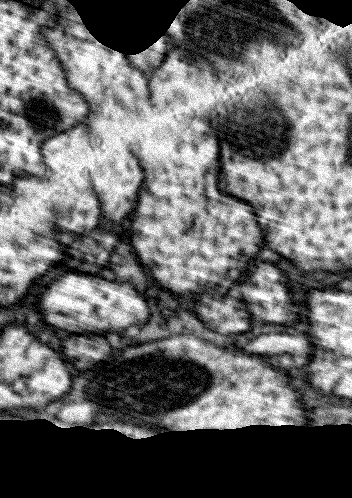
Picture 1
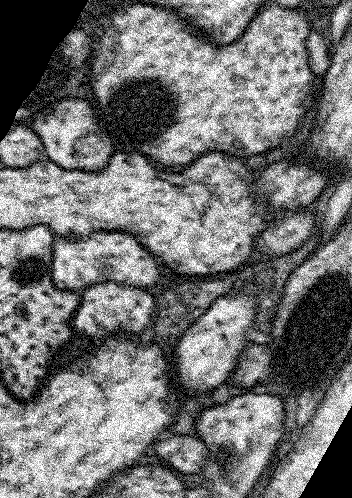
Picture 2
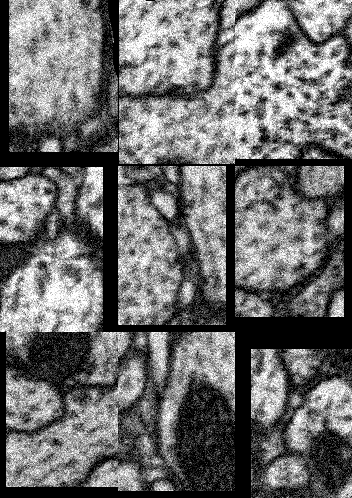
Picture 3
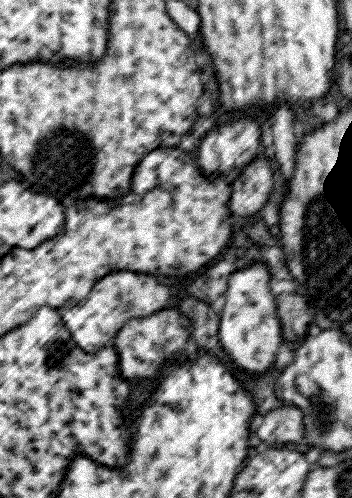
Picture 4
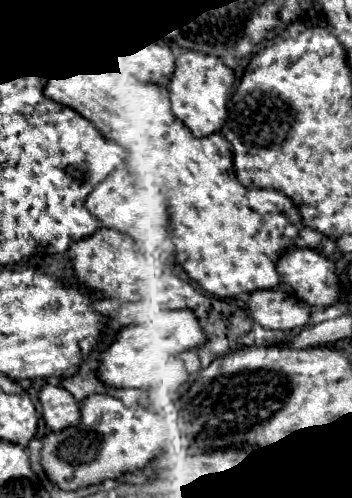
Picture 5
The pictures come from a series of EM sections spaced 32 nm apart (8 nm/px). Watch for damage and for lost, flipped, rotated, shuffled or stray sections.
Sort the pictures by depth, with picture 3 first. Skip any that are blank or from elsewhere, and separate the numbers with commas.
3, 5, 4, 2, 1

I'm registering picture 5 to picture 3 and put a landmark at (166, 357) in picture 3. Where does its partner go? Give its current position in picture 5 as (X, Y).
(308, 343)

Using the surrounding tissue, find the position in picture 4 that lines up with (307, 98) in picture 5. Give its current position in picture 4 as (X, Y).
(52, 114)

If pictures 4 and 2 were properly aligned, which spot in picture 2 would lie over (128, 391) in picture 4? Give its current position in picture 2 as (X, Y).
(68, 341)

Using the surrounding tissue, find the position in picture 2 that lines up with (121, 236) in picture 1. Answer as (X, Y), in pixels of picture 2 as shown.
(175, 280)

